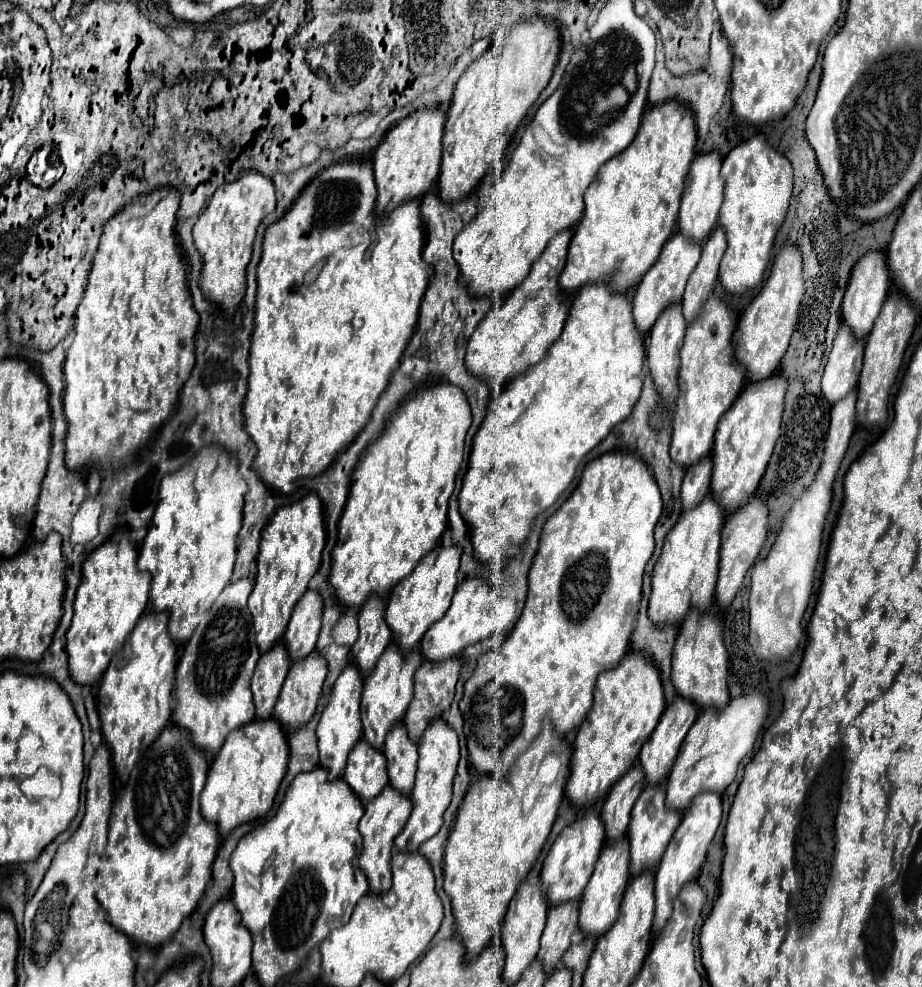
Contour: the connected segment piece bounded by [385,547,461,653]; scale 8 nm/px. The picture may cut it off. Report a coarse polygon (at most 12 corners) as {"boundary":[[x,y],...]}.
{"boundary":[[435,547],[389,593],[403,653],[447,613],[461,547]]}

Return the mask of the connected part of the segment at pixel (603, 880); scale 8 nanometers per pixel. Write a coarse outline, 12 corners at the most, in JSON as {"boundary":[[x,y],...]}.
{"boundary":[[629,841],[607,843],[583,891],[579,929],[601,937],[629,883]]}

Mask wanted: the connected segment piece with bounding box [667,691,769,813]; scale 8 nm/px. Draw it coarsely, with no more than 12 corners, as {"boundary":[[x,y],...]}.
{"boundary":[[759,691],[703,709],[667,779],[683,813],[723,793],[753,751],[769,703]]}

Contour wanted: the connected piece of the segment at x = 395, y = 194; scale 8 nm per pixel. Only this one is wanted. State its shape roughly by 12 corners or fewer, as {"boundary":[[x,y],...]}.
{"boundary":[[421,109],[373,153],[387,217],[421,199],[441,165],[445,113]]}

